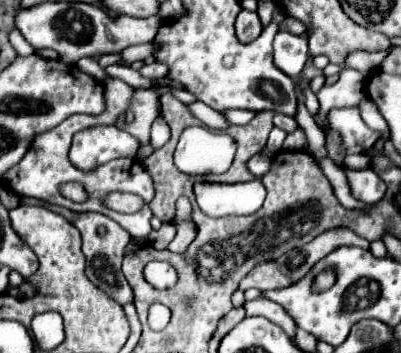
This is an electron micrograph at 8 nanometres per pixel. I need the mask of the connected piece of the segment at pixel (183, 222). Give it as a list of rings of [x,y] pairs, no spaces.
[[[181,198],[177,202],[177,216],[175,216],[176,235],[167,249],[175,253],[183,253],[195,239],[197,229],[195,222],[191,220],[191,204],[187,198]]]

